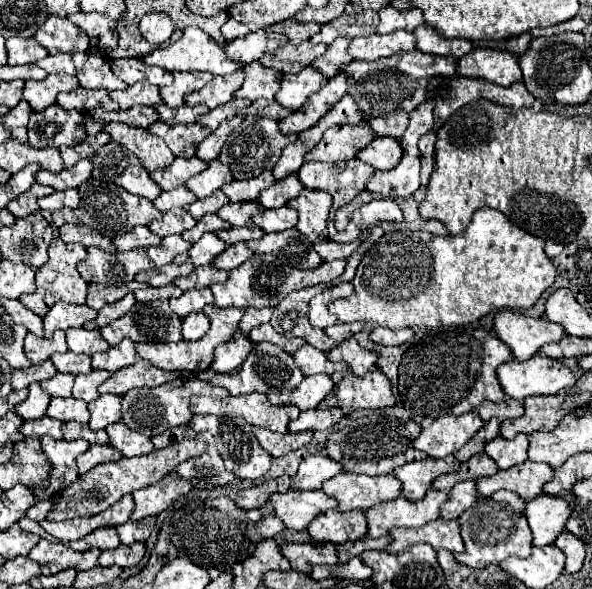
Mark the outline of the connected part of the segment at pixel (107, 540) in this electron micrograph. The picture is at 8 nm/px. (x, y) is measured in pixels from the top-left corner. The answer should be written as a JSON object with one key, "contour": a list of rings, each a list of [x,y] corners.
{"contour":[[[99,528],[99,530],[93,530],[87,538],[71,542],[69,546],[77,552],[85,552],[85,550],[91,550],[91,548],[111,550],[111,548],[117,548],[119,544],[121,542],[119,542],[119,536],[117,536],[115,528]]]}

